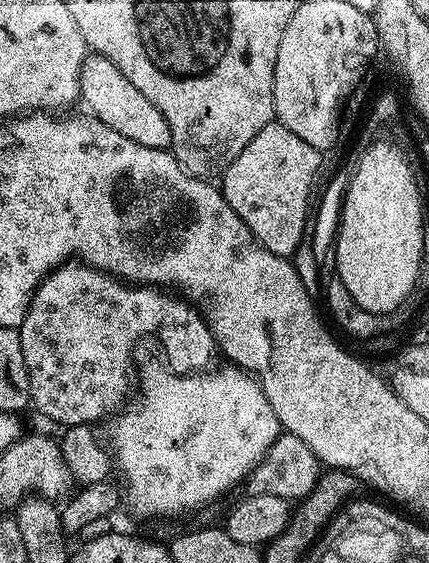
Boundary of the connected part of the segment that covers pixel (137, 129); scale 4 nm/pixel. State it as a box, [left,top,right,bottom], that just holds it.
[78,52,170,149]

